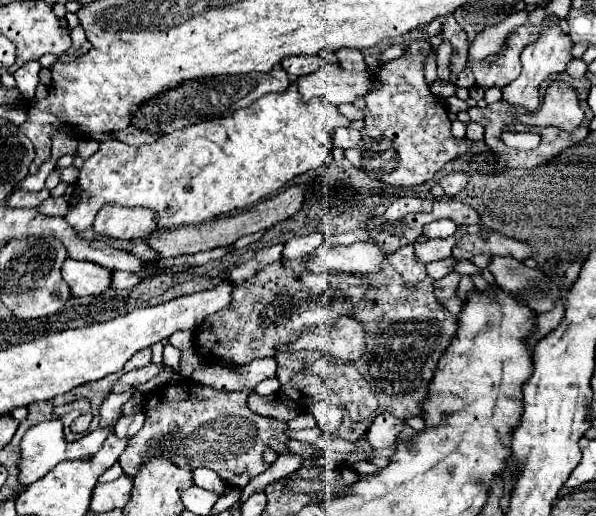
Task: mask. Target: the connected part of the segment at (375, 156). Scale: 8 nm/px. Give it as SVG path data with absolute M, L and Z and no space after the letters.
M412 41L408 55L388 61L374 73L372 91L366 97L362 141L346 151L346 159L366 171L372 179L390 185L422 185L430 181L448 161L470 151L468 139L454 139L450 133L448 111L424 81L422 63L430 49L428 41Z

